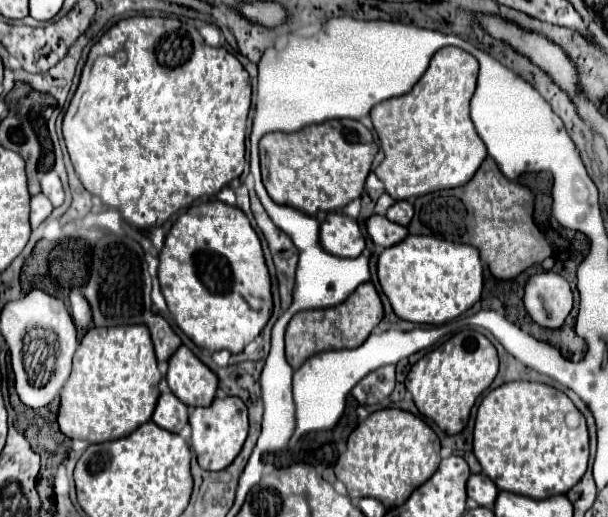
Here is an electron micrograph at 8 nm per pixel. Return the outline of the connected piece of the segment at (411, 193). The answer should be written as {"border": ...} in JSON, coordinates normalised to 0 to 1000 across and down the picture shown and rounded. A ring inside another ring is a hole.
{"border":[[[730,91],[714,103],[701,141],[674,180],[628,195],[612,211],[609,226],[628,273],[628,292],[635,300],[632,311],[615,327],[615,335],[632,354],[635,373],[645,385],[658,389],[727,366],[760,362],[780,342],[780,335],[803,300],[799,280],[793,277],[773,230],[773,191],[783,172],[783,149],[786,149],[786,118],[770,99],[750,91]]]}

